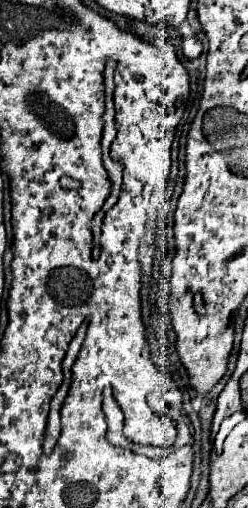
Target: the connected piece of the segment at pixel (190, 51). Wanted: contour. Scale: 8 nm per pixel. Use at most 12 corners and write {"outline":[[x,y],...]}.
{"outline":[[183,39],[187,59],[197,59],[203,51],[199,39]]}

